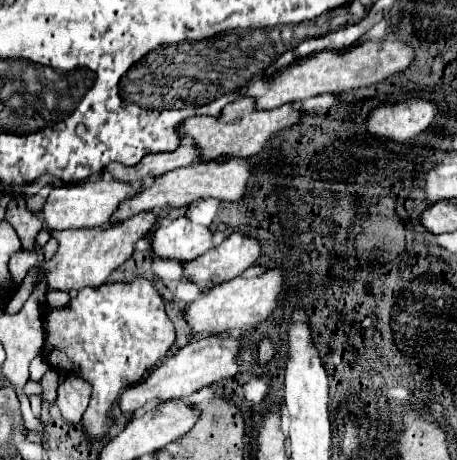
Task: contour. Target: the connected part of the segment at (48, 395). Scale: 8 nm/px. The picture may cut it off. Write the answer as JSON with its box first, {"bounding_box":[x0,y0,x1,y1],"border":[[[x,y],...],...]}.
{"bounding_box":[41,370,59,405],"border":[[[48,370],[42,377],[41,386],[42,386],[42,397],[50,405],[53,404],[57,397],[57,388],[59,385],[59,374],[55,370]]]}

